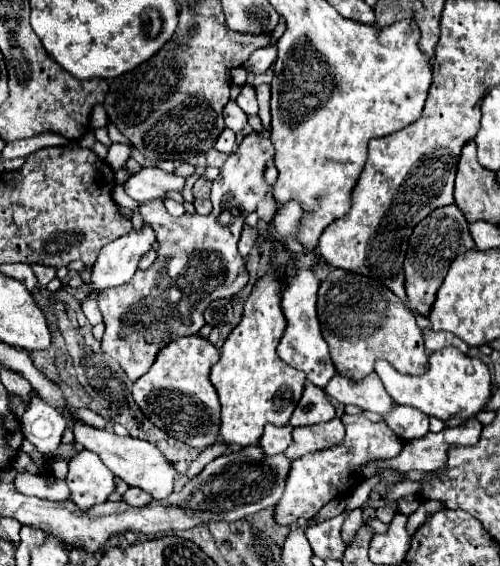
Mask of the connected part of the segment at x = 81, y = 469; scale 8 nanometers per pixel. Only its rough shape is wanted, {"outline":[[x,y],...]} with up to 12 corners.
{"outline":[[92,451],[68,463],[70,499],[82,511],[104,503],[114,473]]}

